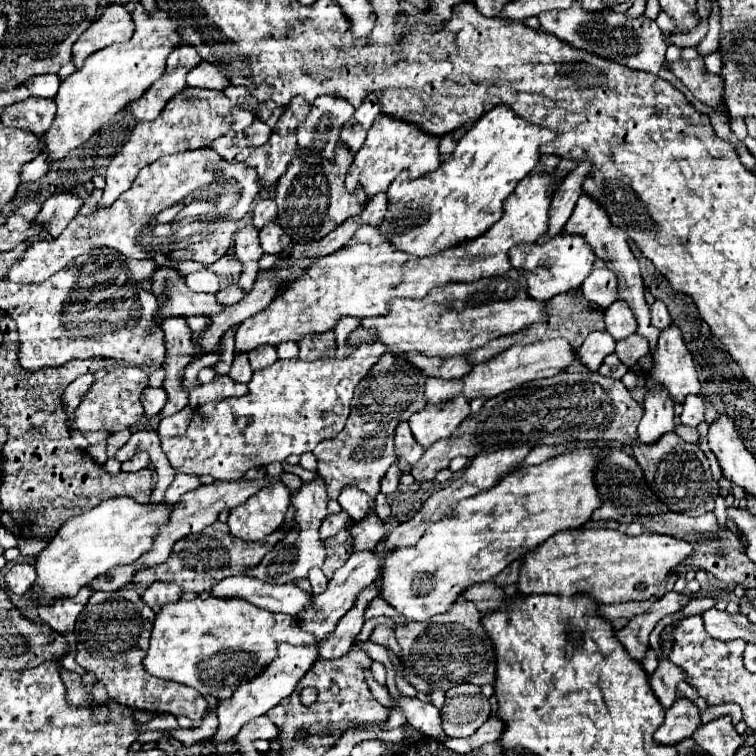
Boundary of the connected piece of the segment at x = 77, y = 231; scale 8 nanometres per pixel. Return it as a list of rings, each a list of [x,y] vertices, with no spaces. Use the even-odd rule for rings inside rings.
[[[212,147],[160,157],[158,161],[140,169],[134,185],[126,193],[122,193],[122,197],[116,199],[108,209],[98,209],[92,215],[76,215],[64,229],[64,233],[60,233],[60,237],[46,237],[32,243],[26,255],[6,273],[6,279],[20,283],[46,281],[66,263],[70,263],[82,253],[88,253],[94,247],[112,247],[130,259],[144,259],[148,257],[148,253],[138,243],[138,237],[142,235],[144,227],[166,207],[180,203],[184,197],[220,179],[236,179],[240,183],[240,195],[256,197],[260,191],[260,185],[256,185],[256,173],[252,173],[252,169],[246,169],[244,163],[222,159]]]

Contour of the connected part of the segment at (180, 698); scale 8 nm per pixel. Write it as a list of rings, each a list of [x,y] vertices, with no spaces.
[[[88,603],[76,621],[80,637],[76,637],[76,663],[82,665],[88,673],[96,675],[104,685],[108,695],[120,705],[134,711],[150,713],[172,713],[186,715],[194,723],[200,723],[208,713],[208,701],[196,689],[186,685],[176,685],[176,681],[160,681],[158,677],[148,675],[144,669],[144,653],[148,651],[150,627],[128,625],[124,631],[110,631],[112,625],[102,621],[102,603]]]

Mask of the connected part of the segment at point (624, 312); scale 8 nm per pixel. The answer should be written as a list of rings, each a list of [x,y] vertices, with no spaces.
[[[618,299],[614,301],[606,311],[604,311],[604,321],[606,321],[606,331],[614,337],[614,339],[624,339],[630,333],[636,331],[636,319],[628,307],[626,301]]]

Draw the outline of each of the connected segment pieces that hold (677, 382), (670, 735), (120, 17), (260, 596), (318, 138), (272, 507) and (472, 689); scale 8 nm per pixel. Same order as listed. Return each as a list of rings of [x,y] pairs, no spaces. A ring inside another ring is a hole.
[[[678,325],[660,331],[658,345],[652,353],[654,369],[648,377],[662,383],[674,401],[684,401],[688,393],[700,393],[696,363],[686,347]]]
[[[678,697],[674,705],[666,711],[664,723],[656,729],[654,741],[662,745],[676,745],[686,737],[692,737],[692,733],[700,727],[700,711],[698,707],[686,699]]]
[[[112,3],[104,9],[102,17],[94,21],[76,41],[72,47],[72,59],[76,67],[80,69],[84,61],[98,49],[104,49],[114,43],[126,43],[132,39],[134,33],[134,21],[130,13],[120,5]]]
[[[240,573],[234,577],[226,577],[210,591],[214,597],[240,597],[260,609],[280,611],[292,617],[298,617],[308,605],[312,605],[312,595],[302,591],[294,583],[286,585],[268,585],[260,579],[250,579]]]
[[[322,95],[314,101],[310,115],[298,125],[298,145],[308,151],[320,153],[324,159],[334,161],[334,149],[342,125],[352,117],[354,107],[342,97]]]
[[[272,463],[266,465],[266,483],[264,487],[254,493],[248,501],[240,503],[238,507],[230,509],[230,519],[228,519],[228,527],[230,533],[242,541],[260,541],[266,535],[274,533],[276,529],[280,529],[280,525],[284,523],[286,511],[290,507],[290,489],[282,483],[282,465],[280,463]]]
[[[458,683],[446,691],[440,709],[442,729],[448,737],[470,737],[490,715],[490,703],[478,685]]]

